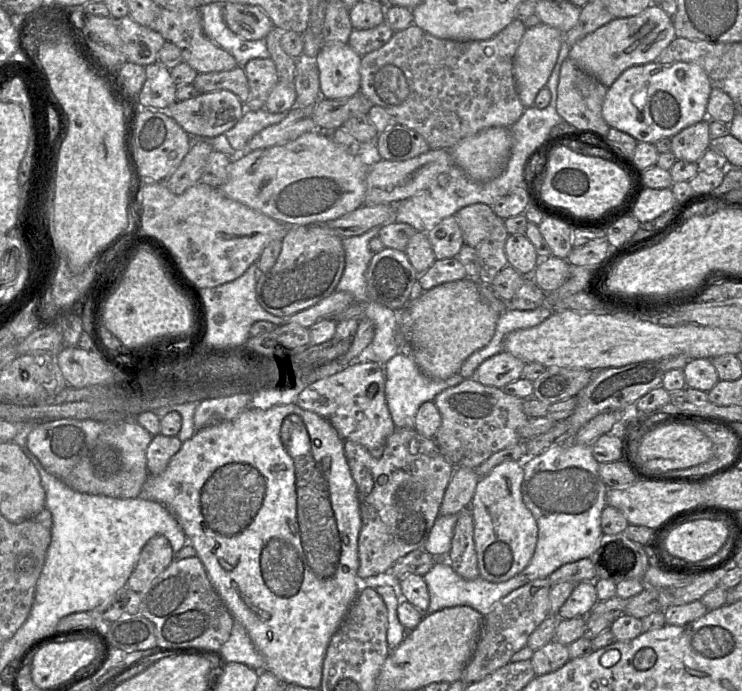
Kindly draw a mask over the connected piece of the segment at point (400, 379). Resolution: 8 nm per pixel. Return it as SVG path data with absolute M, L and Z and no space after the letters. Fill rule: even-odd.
M399 353L385 364L385 397L392 420L397 428L415 428L415 415L426 401L434 401L447 388L457 386L465 380L459 373L441 380L425 375L409 353Z

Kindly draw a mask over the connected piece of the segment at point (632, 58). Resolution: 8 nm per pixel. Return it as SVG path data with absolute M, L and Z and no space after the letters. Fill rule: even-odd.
M651 4L636 16L614 18L586 35L571 46L568 58L609 88L626 69L655 62L675 38L673 17L660 5Z

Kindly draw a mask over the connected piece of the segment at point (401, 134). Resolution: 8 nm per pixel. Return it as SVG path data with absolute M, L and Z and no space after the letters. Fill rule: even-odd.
M398 123L379 133L376 146L383 160L395 162L409 160L430 150L418 132Z

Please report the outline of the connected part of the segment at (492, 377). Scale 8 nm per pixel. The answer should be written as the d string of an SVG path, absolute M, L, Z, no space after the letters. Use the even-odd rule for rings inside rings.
M507 351L485 360L475 371L472 379L486 386L503 388L522 377L526 362Z

